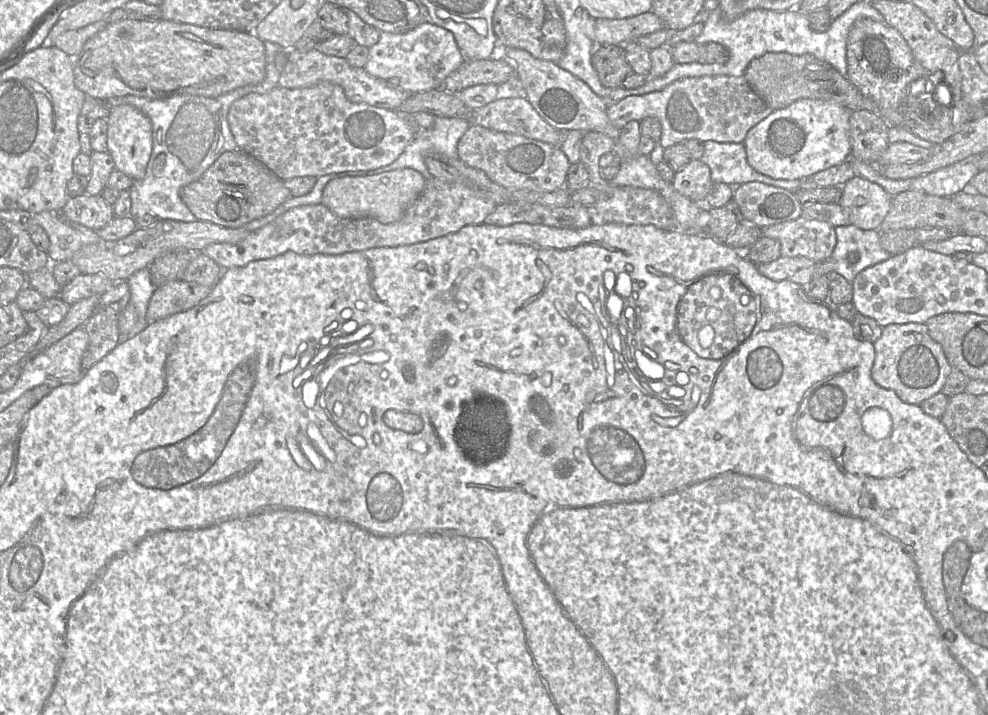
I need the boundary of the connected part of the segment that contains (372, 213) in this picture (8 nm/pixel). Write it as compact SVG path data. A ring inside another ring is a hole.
M400 168L365 177L343 177L331 180L324 188L321 204L342 218L371 217L382 223L400 220L420 196L427 179L413 168Z

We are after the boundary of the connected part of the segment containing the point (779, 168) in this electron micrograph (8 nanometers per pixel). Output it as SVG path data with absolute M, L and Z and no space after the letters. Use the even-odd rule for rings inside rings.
M800 99L785 108L773 110L752 127L744 139L748 164L757 172L772 179L809 180L814 174L849 160L851 112L838 103L814 99Z

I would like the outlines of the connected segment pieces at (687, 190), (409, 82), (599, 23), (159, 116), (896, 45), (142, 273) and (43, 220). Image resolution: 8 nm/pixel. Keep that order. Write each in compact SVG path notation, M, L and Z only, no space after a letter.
M691 159L681 170L675 172L672 185L683 196L704 203L712 189L710 168L701 160Z
M429 21L402 34L381 32L378 42L369 47L364 69L391 86L412 94L439 88L443 80L465 59L453 34Z
M653 11L623 19L599 18L595 21L595 39L597 45L623 46L663 28L663 22Z
M263 41L266 52L266 77L255 85L237 88L215 98L198 95L177 95L167 99L146 99L126 95L110 99L116 105L132 105L148 116L153 128L153 148L146 174L130 187L131 216L138 220L145 214L153 214L159 220L194 222L197 218L188 209L180 197L180 190L185 185L198 180L221 154L238 149L228 123L228 111L234 101L250 93L264 94L279 86L283 71L276 67L275 57L284 52L280 45Z
M861 19L851 28L846 46L847 79L871 99L879 110L895 110L903 104L910 84L925 75L907 42L898 31L871 19Z
M149 267L133 273L128 279L130 301L137 312L137 321L128 335L122 335L122 340L127 340L140 333L148 326L146 314L151 297L156 289L151 280Z
M43 211L33 215L34 222L43 227L49 236L50 246L48 257L51 263L71 260L73 254L82 247L100 242L101 237L96 231L81 224L68 220L60 211Z

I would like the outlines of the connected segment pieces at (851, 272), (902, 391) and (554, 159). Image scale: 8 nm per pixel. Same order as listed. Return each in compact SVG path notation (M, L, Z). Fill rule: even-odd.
M854 225L837 226L834 227L837 243L832 253L832 260L834 260L834 272L842 275L849 283L852 283L858 273L864 269L883 262L889 259L892 255L884 250L880 244L880 231L878 230L863 230ZM850 253L857 253L858 260L851 263L847 260Z
M924 323L889 324L882 327L881 337L873 343L875 360L872 379L882 388L892 390L901 401L920 405L941 392L953 368L941 345L928 334Z
M471 124L459 139L458 158L484 171L494 182L509 189L552 192L565 187L571 163L560 147L521 135Z

